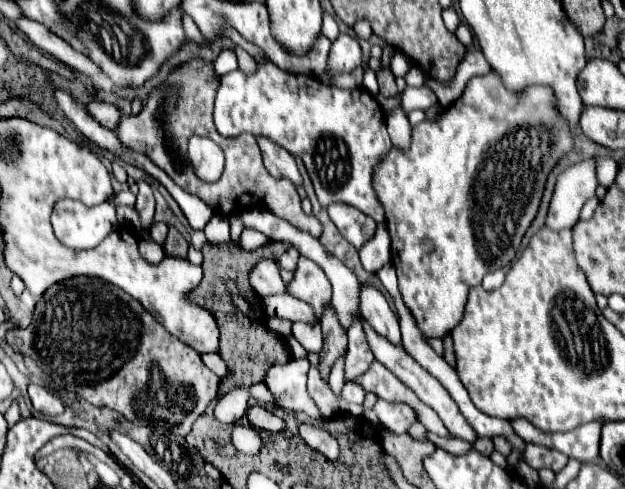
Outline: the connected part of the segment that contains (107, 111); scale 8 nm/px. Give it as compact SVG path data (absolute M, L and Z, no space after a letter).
M92 101L86 105L86 111L104 127L108 129L114 129L118 125L118 121L122 119L122 113L116 105L110 105L110 103L98 103L98 101Z

